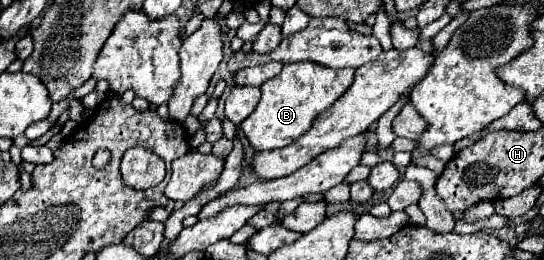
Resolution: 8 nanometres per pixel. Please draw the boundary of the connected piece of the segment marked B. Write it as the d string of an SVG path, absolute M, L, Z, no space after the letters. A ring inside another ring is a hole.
M297 62L283 66L279 76L271 78L261 86L263 94L259 106L253 110L251 116L247 116L239 124L245 138L249 140L249 146L253 150L273 150L297 140L301 134L309 130L313 120L321 112L325 112L353 84L353 74L355 70L349 68L329 70L317 66L315 62Z

